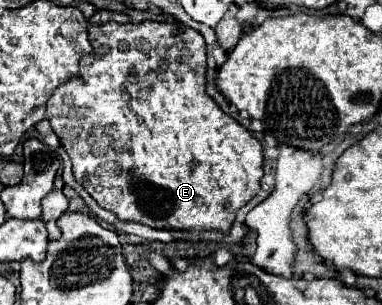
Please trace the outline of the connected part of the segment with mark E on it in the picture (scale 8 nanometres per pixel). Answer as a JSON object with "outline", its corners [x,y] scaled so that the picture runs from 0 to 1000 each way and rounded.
{"outline":[[[374,69],[364,82],[348,75],[259,75],[238,89],[238,148],[243,167],[228,174],[207,200],[207,239],[175,259],[175,272],[154,279],[134,325],[123,331],[123,390],[149,436],[160,475],[186,515],[191,567],[202,600],[212,600],[228,633],[270,679],[296,692],[322,725],[353,725],[390,738],[401,751],[579,751],[599,757],[605,731],[615,725],[615,698],[678,626],[678,593],[688,580],[688,482],[683,469],[610,384],[584,370],[573,344],[537,305],[537,226],[542,226],[542,187],[537,187],[537,128],[521,115],[521,102],[495,95],[474,75],[416,75],[416,69]]]}

